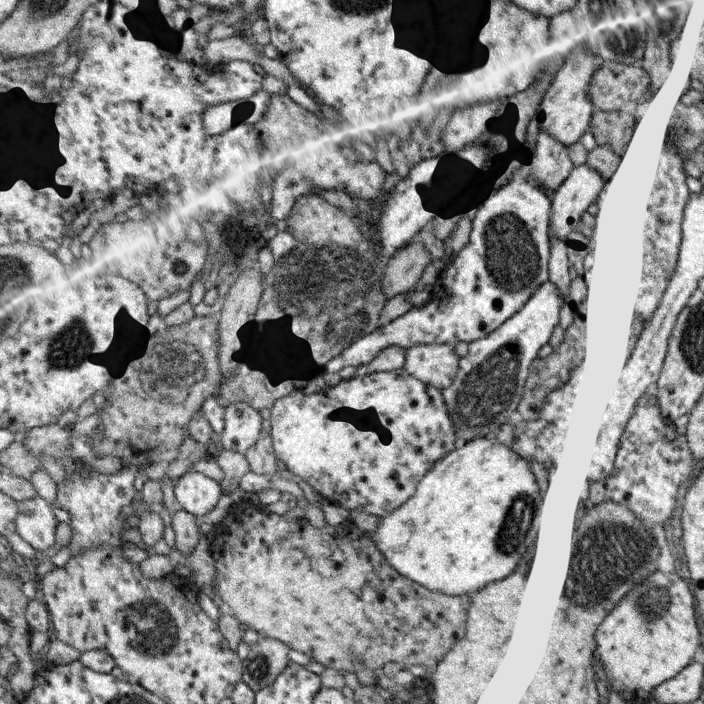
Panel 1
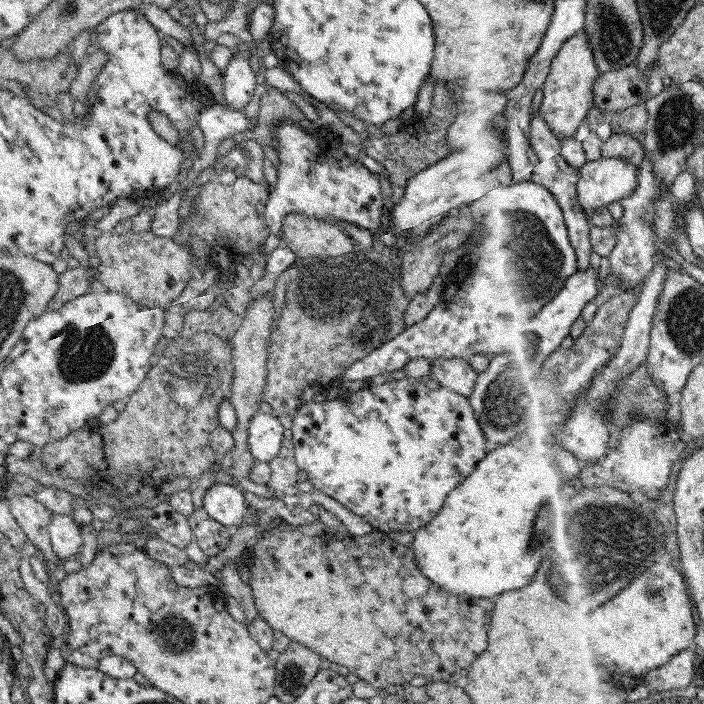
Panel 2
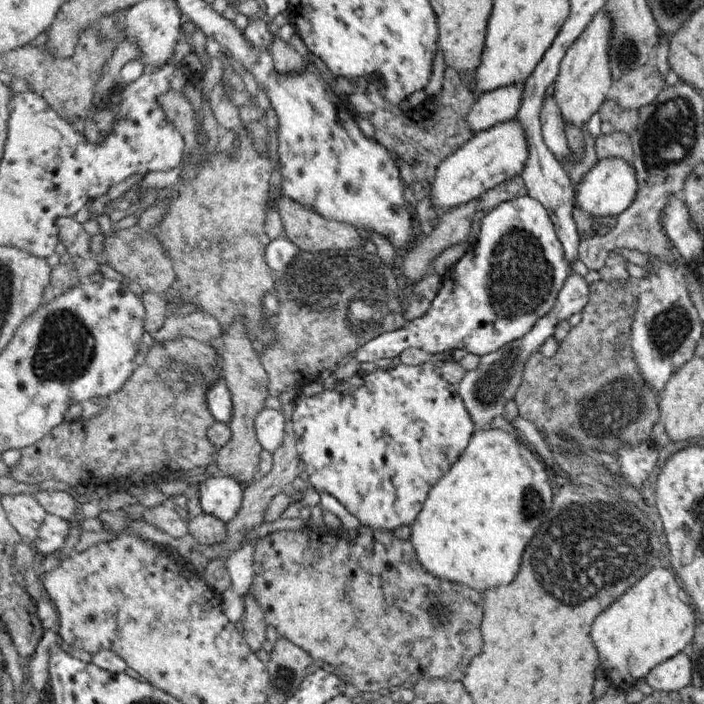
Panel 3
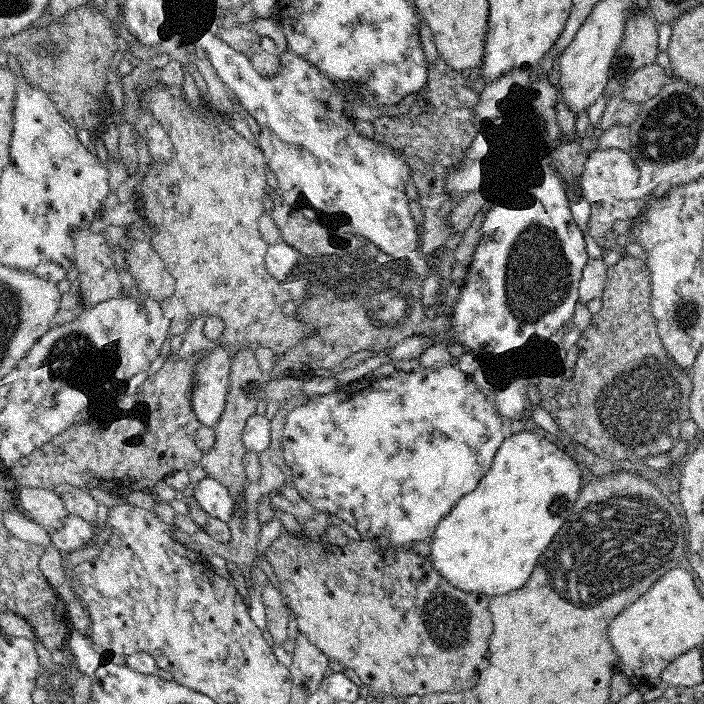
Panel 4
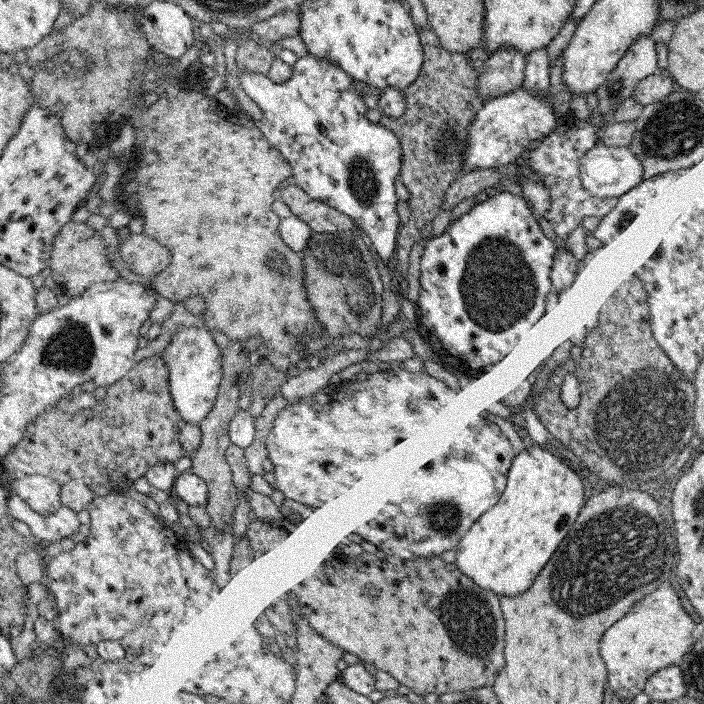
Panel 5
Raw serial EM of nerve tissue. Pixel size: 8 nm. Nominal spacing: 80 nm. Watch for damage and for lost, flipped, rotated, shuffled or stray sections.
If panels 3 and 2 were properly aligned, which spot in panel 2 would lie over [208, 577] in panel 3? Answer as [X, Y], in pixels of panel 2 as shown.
[217, 579]

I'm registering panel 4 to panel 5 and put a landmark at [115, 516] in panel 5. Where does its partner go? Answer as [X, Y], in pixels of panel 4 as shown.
[135, 526]

